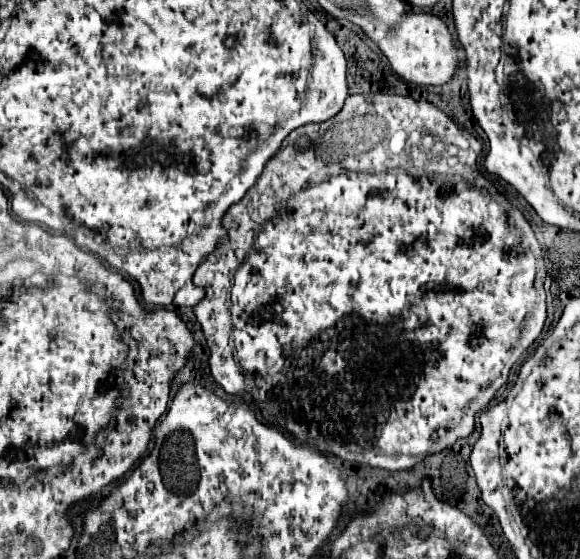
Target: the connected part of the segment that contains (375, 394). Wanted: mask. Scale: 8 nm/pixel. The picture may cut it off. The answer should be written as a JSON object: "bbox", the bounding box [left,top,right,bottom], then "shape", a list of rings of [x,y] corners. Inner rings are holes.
{"bbox":[194,93,546,471],"shape":[[[382,93],[374,95],[372,101],[366,101],[362,95],[350,95],[346,99],[344,109],[338,115],[334,115],[332,119],[328,119],[324,123],[316,123],[316,125],[306,125],[306,127],[300,127],[300,129],[292,131],[284,139],[280,153],[266,165],[266,169],[260,175],[260,179],[256,181],[256,185],[246,193],[246,197],[242,201],[238,201],[236,205],[232,205],[226,211],[226,215],[224,215],[224,227],[228,229],[226,239],[218,245],[218,249],[214,253],[210,253],[206,257],[206,261],[194,273],[194,283],[202,285],[206,289],[206,297],[194,307],[194,315],[196,315],[196,319],[202,325],[208,349],[210,349],[208,363],[210,363],[210,369],[212,369],[212,375],[214,375],[216,383],[220,383],[222,389],[226,393],[230,393],[230,395],[234,395],[238,391],[248,391],[254,397],[254,403],[258,405],[258,409],[262,411],[262,417],[270,425],[286,427],[290,433],[294,433],[306,445],[316,447],[322,453],[334,453],[340,459],[350,461],[350,463],[382,467],[382,469],[388,469],[388,471],[411,469],[414,465],[420,463],[426,455],[438,453],[438,451],[454,445],[456,439],[460,439],[460,437],[468,437],[474,431],[476,416],[487,408],[495,393],[506,385],[512,366],[528,347],[534,343],[534,339],[540,335],[544,319],[546,319],[546,293],[544,293],[546,265],[544,265],[544,259],[542,259],[542,249],[540,249],[540,245],[538,245],[538,241],[534,237],[532,227],[524,219],[524,215],[504,195],[500,195],[496,191],[496,187],[488,179],[484,179],[480,175],[478,165],[476,165],[476,159],[478,159],[480,151],[482,151],[482,145],[468,131],[460,129],[444,111],[440,111],[432,103],[428,103],[428,101],[414,101],[409,96],[382,95]]]}

